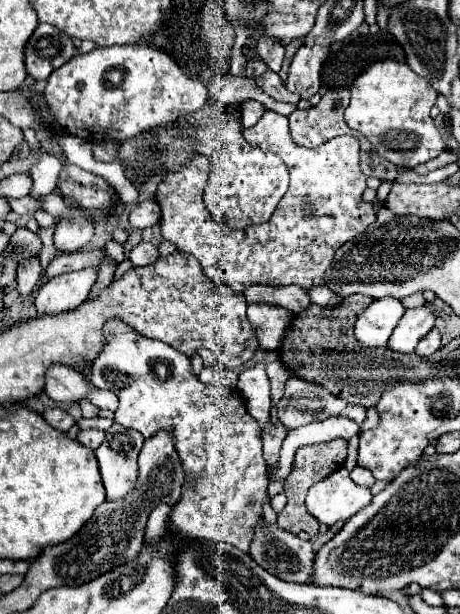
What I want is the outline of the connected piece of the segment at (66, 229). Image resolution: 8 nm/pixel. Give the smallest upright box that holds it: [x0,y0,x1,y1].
[55,217,93,253]

